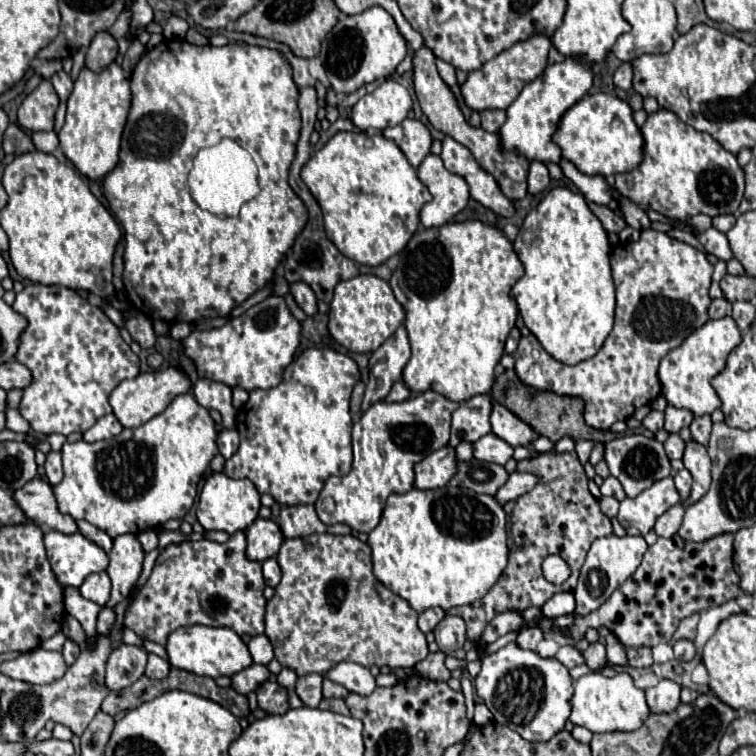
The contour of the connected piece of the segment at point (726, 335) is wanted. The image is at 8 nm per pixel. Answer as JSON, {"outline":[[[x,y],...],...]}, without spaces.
{"outline":[[[731,316],[721,320],[709,320],[699,330],[695,330],[681,346],[671,350],[659,366],[659,380],[661,380],[661,394],[665,396],[667,404],[675,408],[685,408],[695,416],[711,414],[721,406],[717,392],[711,386],[711,380],[723,372],[729,352],[741,342],[741,332]]]}

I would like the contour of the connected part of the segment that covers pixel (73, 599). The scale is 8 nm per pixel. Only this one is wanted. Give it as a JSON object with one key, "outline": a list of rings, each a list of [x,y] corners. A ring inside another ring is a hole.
{"outline":[[[67,588],[65,590],[65,608],[67,614],[77,618],[81,622],[81,626],[85,628],[87,636],[93,640],[95,638],[95,622],[97,622],[97,614],[101,610],[99,604],[93,604],[91,600],[85,600],[77,588]]]}

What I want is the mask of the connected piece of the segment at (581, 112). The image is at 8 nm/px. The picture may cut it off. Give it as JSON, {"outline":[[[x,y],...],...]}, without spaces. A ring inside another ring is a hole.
{"outline":[[[587,94],[573,108],[569,108],[553,136],[553,142],[561,148],[563,160],[575,164],[575,168],[583,174],[601,174],[615,176],[619,172],[627,172],[641,162],[641,130],[633,120],[633,110],[629,104],[613,94]]]}

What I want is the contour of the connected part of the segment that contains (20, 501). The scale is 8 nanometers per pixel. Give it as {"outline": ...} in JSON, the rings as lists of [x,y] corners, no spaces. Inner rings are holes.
{"outline":[[[41,478],[31,480],[25,484],[25,488],[19,488],[13,492],[13,500],[17,500],[17,506],[39,526],[47,526],[51,530],[59,530],[63,534],[75,534],[77,524],[71,516],[65,516],[57,510],[57,502],[53,496],[53,490],[47,482]]]}

